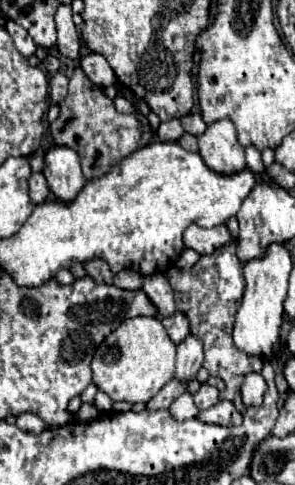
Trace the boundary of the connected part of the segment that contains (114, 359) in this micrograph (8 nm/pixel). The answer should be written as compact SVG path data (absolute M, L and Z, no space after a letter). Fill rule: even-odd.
M135 317L121 323L97 347L91 369L93 383L113 401L147 403L175 375L177 345L165 335L165 327L155 317Z

